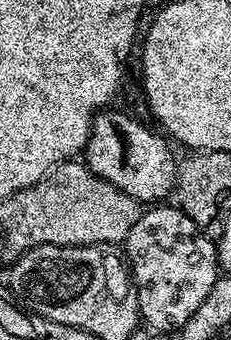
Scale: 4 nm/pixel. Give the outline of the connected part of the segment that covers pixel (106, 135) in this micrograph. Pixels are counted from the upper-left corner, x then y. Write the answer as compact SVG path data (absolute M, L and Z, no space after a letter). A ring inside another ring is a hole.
M100 111L91 122L91 137L85 150L87 168L140 203L159 203L170 198L167 196L177 189L177 157L167 146L168 138L134 121L127 113L111 112Z

